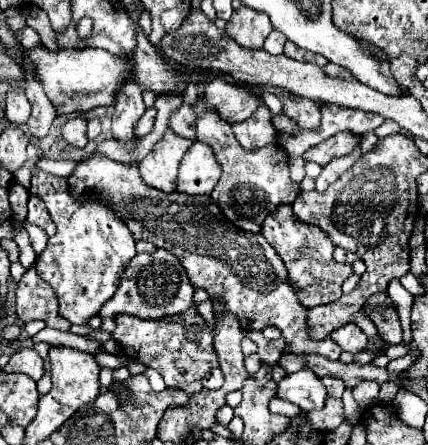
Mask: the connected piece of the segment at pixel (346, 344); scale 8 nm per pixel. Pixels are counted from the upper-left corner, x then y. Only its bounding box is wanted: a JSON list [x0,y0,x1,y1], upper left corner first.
[331,324,367,354]

